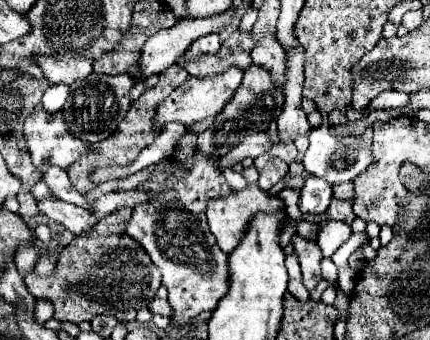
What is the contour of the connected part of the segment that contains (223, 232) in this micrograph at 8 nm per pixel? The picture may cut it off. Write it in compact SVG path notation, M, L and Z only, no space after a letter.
M248 185L244 191L240 193L232 193L230 197L224 197L224 199L214 199L210 201L208 205L208 225L210 225L210 231L214 233L216 241L218 241L218 247L224 251L224 253L232 253L234 247L244 239L246 235L246 229L252 221L254 215L258 213L284 213L284 219L282 219L282 227L286 227L284 223L290 221L288 213L286 213L286 205L282 199L278 197L268 197L266 191L262 191L258 185Z

